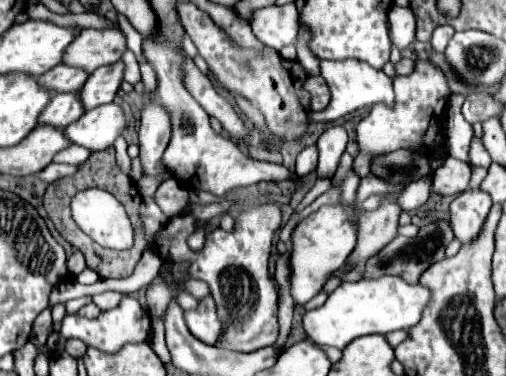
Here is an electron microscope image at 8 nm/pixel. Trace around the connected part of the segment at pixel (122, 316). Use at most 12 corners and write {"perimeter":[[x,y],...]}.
{"perimeter":[[132,294],[94,320],[66,314],[60,334],[102,352],[146,342],[150,316]]}

